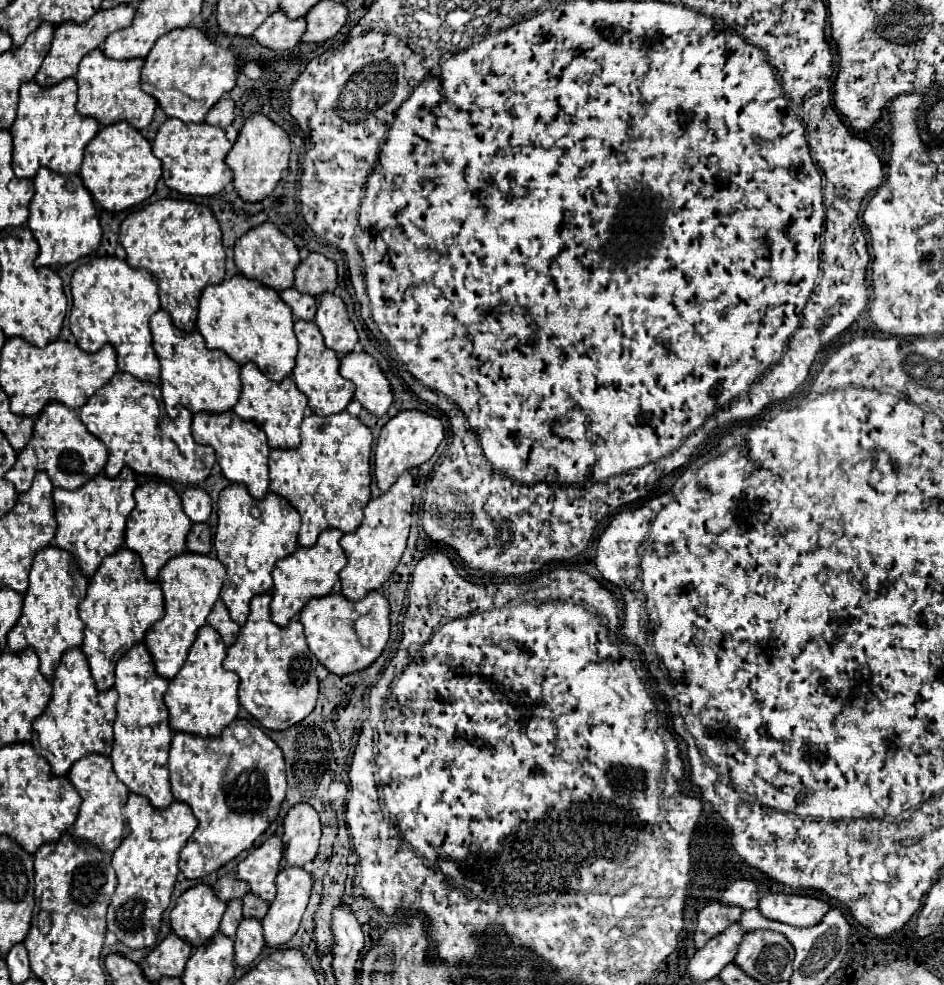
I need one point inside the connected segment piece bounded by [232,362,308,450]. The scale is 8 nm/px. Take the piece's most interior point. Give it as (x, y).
(277, 407)

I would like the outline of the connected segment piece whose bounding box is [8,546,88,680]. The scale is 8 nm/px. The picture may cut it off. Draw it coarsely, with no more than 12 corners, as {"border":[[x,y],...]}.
{"border":[[40,550],[8,652],[32,648],[52,680],[82,646],[88,580],[68,552]]}

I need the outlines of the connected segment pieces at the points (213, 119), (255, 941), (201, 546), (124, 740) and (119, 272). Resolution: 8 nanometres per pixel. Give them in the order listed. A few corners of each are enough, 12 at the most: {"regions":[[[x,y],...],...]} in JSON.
{"regions":[[[234,100],[216,102],[206,124],[226,130],[234,120]],[[244,918],[234,940],[236,964],[250,966],[264,948],[262,924]],[[192,524],[186,548],[210,554],[212,536],[208,524]],[[144,644],[118,660],[110,760],[158,810],[174,800],[168,680]],[[92,258],[72,276],[70,332],[114,346],[118,370],[160,382],[156,280]]]}

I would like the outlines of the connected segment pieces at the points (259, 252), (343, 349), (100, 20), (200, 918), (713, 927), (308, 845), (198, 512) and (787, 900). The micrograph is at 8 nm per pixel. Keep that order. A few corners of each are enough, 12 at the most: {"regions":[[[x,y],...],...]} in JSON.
{"regions":[[[274,224],[234,244],[234,264],[250,280],[292,288],[298,248]],[[326,292],[314,322],[338,356],[354,350],[358,334],[344,302]],[[134,8],[100,10],[86,24],[60,24],[36,84],[76,76],[108,34],[132,24]],[[198,884],[178,898],[172,932],[200,948],[218,932],[226,902]],[[706,904],[694,932],[696,950],[724,932],[742,910]],[[296,804],[284,818],[284,864],[304,866],[318,852],[322,824]],[[186,488],[182,508],[192,522],[208,522],[212,500]],[[766,894],[758,910],[768,920],[808,928],[830,906],[802,894]]]}

